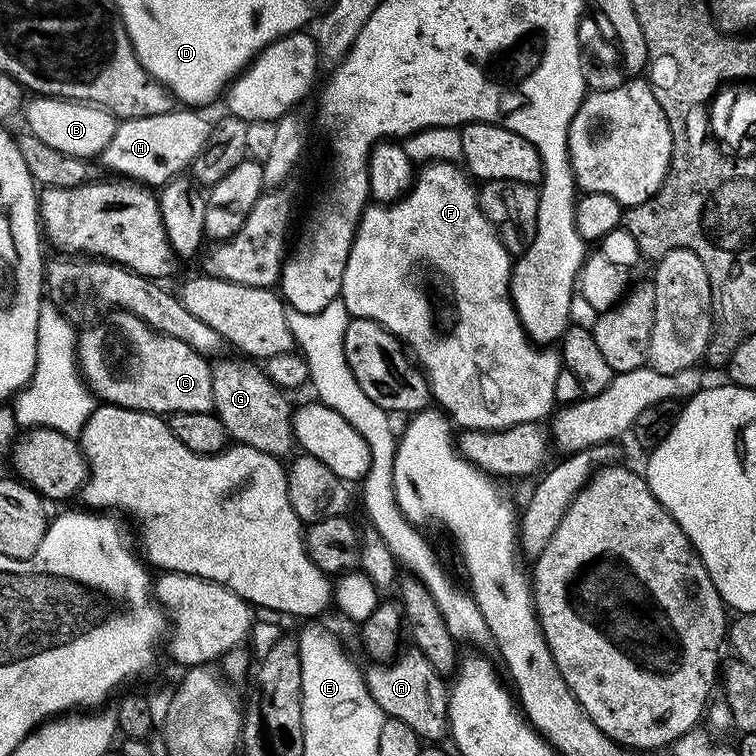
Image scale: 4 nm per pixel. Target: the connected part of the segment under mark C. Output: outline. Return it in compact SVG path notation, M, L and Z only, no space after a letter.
M112 310L105 316L108 317L104 324L96 324L85 332L81 331L76 342L79 373L94 397L106 404L117 404L119 408L133 408L153 414L213 411L212 369L205 357L200 356L186 342L154 330L133 312Z

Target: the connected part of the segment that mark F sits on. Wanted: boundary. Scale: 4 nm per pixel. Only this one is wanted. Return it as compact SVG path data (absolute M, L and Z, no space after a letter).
M433 162L419 169L418 175L412 181L412 187L399 200L373 203L360 215L360 225L356 228L356 237L348 255L346 270L342 274L339 299L344 301L349 317L370 318L400 339L400 343L406 346L428 380L431 399L441 404L437 405L447 413L457 429L497 432L510 426L531 424L551 417L558 404L555 400L554 384L562 369L559 351L552 346L537 346L526 334L514 310L512 297L508 294L508 279L512 277L513 263L513 257L500 241L496 228L486 218L486 214L482 214L477 185L469 179L465 169L452 162Z

